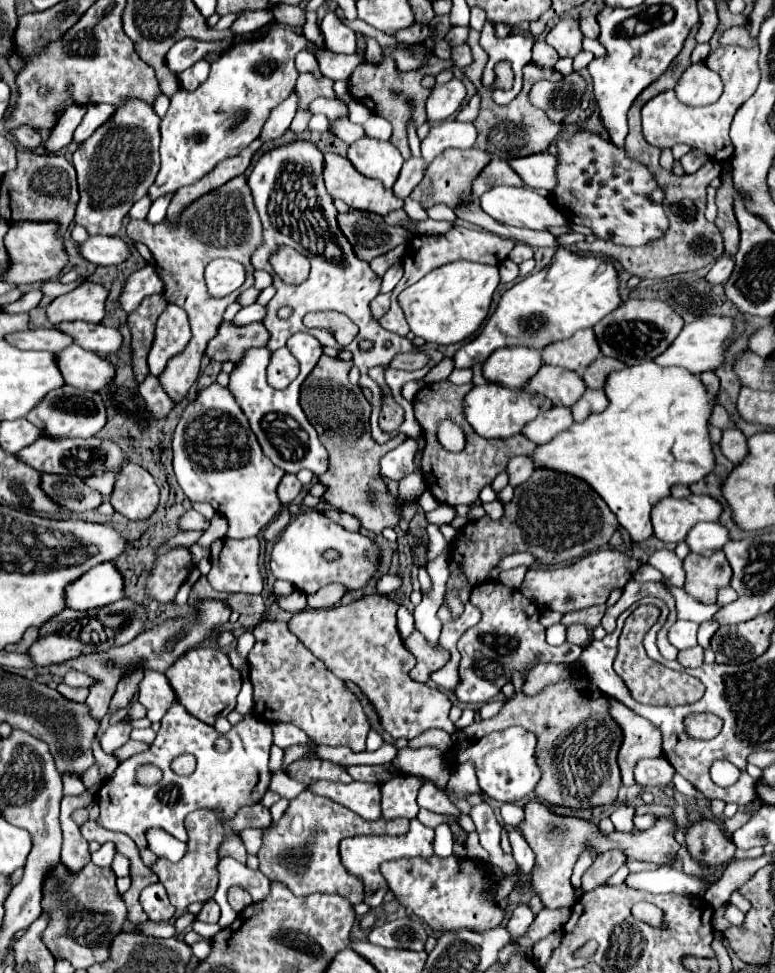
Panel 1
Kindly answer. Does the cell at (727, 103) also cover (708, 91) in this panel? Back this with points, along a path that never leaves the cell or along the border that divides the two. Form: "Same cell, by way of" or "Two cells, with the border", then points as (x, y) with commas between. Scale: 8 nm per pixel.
Two cells, with the border (673, 90), (677, 99), (687, 105), (705, 106), (717, 101), (723, 94), (723, 81), (721, 81), (718, 73), (706, 67), (704, 63)

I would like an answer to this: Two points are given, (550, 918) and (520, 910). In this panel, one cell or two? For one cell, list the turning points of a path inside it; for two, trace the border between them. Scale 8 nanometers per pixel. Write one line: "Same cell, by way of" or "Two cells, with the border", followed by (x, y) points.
Two cells, with the border (517, 944), (517, 941), (519, 941), (519, 939), (521, 939), (521, 937), (523, 937), (527, 933), (536, 915)

